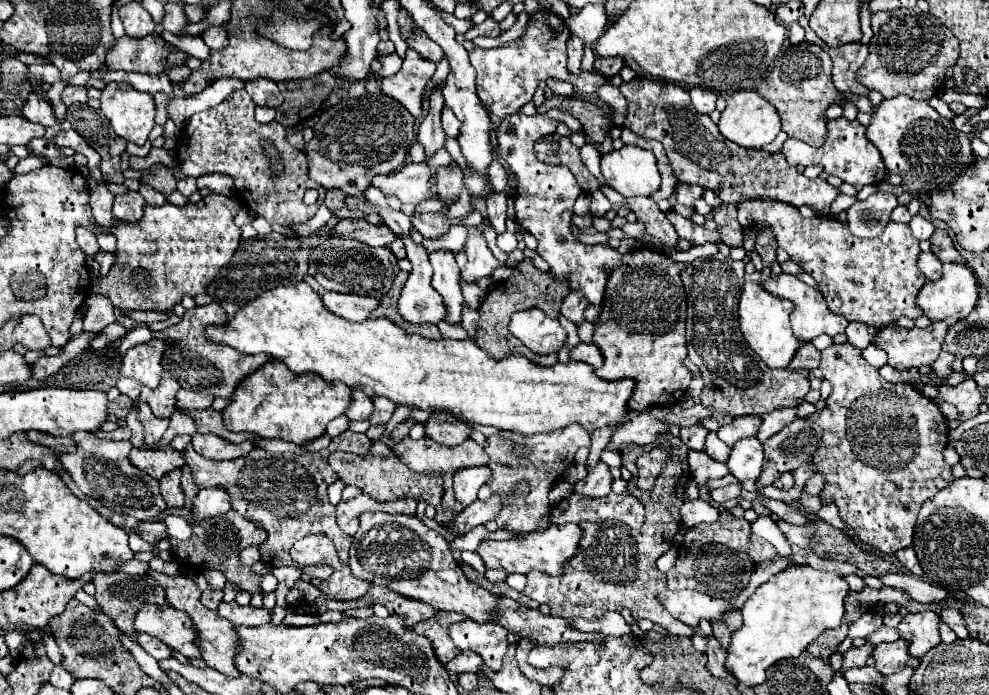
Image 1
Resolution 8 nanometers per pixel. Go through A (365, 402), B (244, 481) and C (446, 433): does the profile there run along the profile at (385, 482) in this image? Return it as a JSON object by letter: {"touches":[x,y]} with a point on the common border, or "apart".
{"A":"apart","B":{"touches":[332,468]},"C":"apart"}

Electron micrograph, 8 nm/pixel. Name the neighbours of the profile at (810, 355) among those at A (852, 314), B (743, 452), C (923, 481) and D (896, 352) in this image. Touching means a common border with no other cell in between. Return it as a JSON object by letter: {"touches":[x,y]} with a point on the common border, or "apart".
{"A":"apart","B":"apart","C":{"touches":[819,359]},"D":"apart"}

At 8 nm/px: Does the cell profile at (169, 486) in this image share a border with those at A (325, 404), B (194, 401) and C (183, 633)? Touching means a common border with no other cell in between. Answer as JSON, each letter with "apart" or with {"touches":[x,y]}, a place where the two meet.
{"A":"apart","B":"apart","C":"apart"}

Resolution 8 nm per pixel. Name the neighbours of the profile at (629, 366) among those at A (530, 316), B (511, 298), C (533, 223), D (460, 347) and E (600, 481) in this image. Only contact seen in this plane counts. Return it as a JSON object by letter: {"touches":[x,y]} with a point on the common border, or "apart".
{"A":"apart","B":"apart","C":{"touches":[608,278]},"D":{"touches":[616,380]},"E":"apart"}

